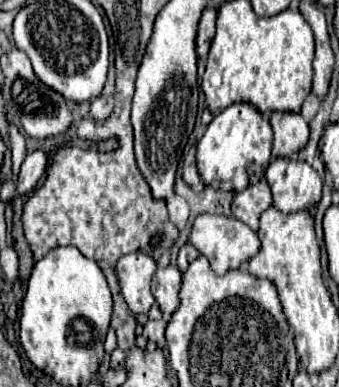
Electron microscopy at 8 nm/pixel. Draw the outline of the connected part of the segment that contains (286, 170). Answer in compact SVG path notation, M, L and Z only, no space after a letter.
M274 158L266 170L266 180L272 190L274 206L284 214L316 206L322 194L320 176L300 160Z

